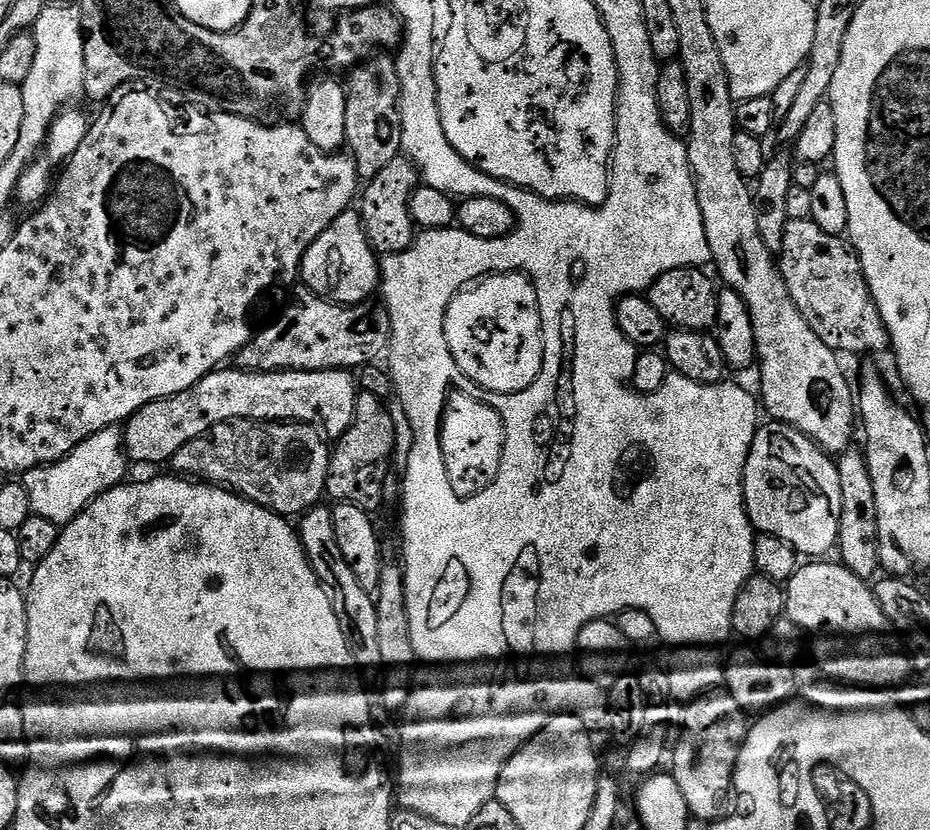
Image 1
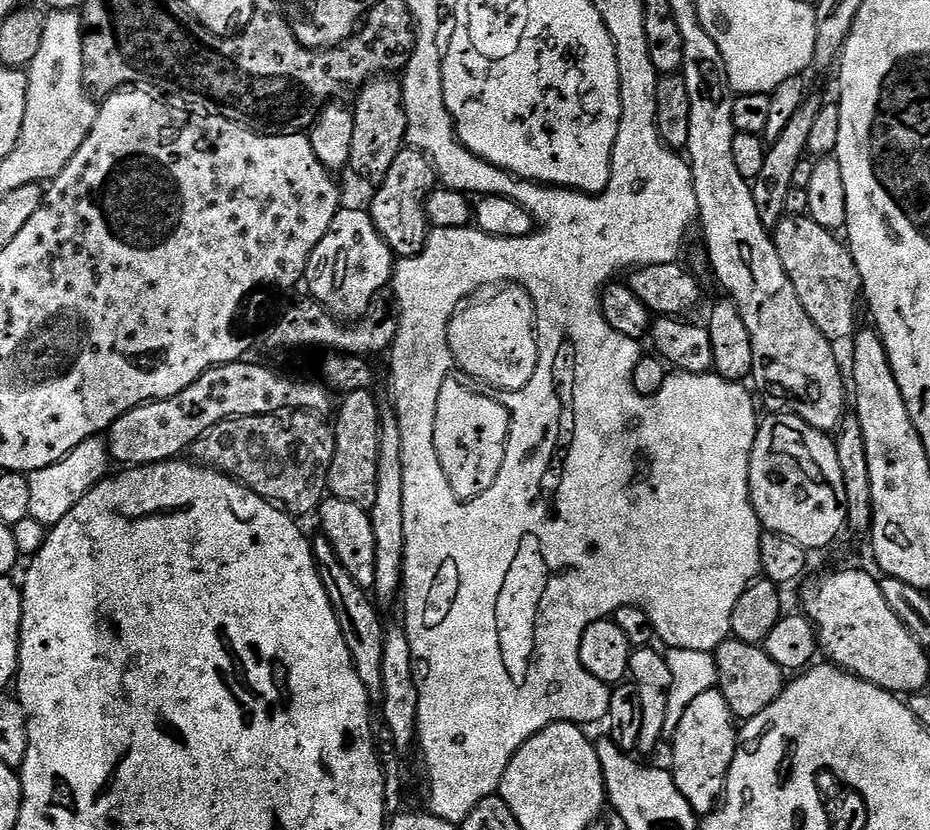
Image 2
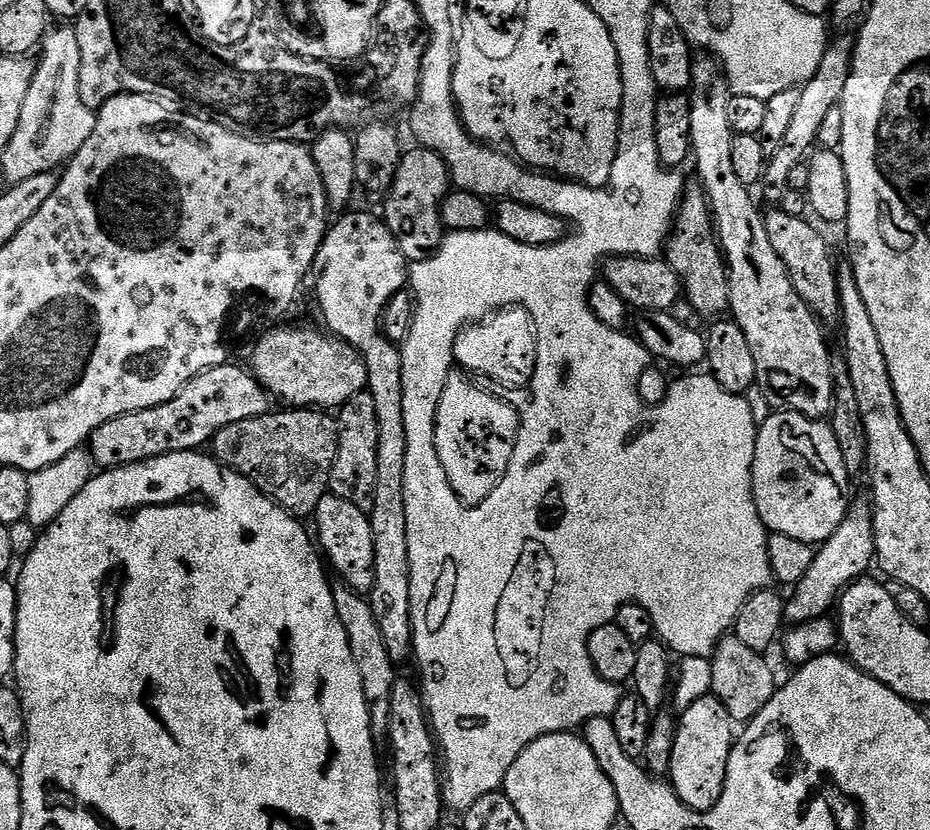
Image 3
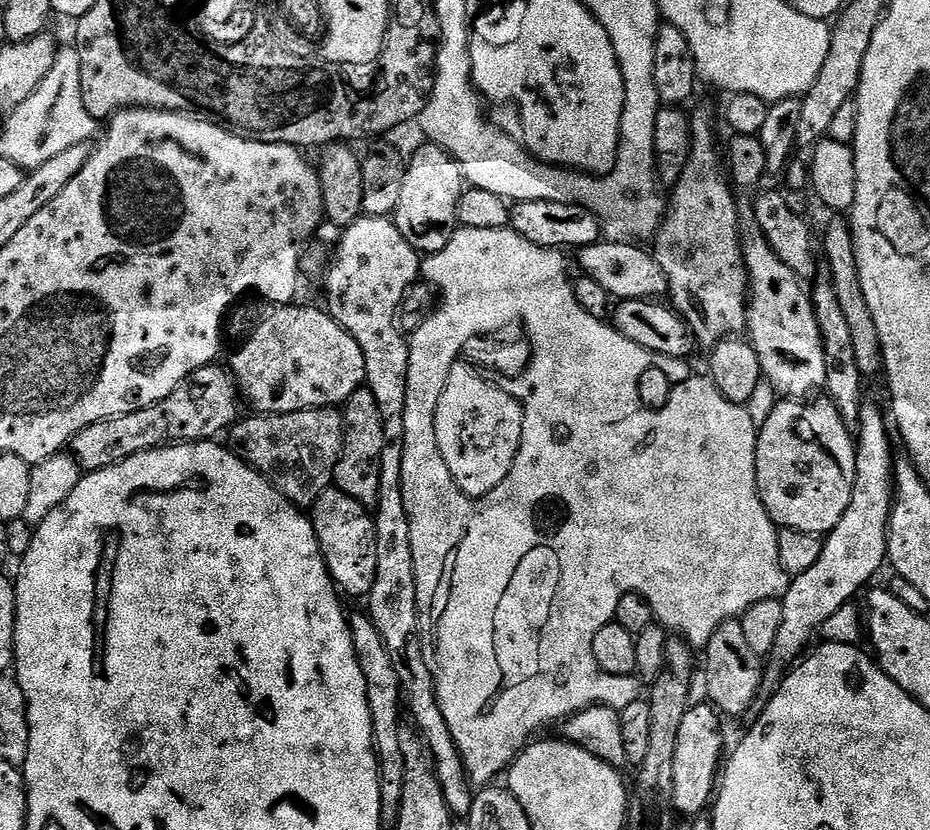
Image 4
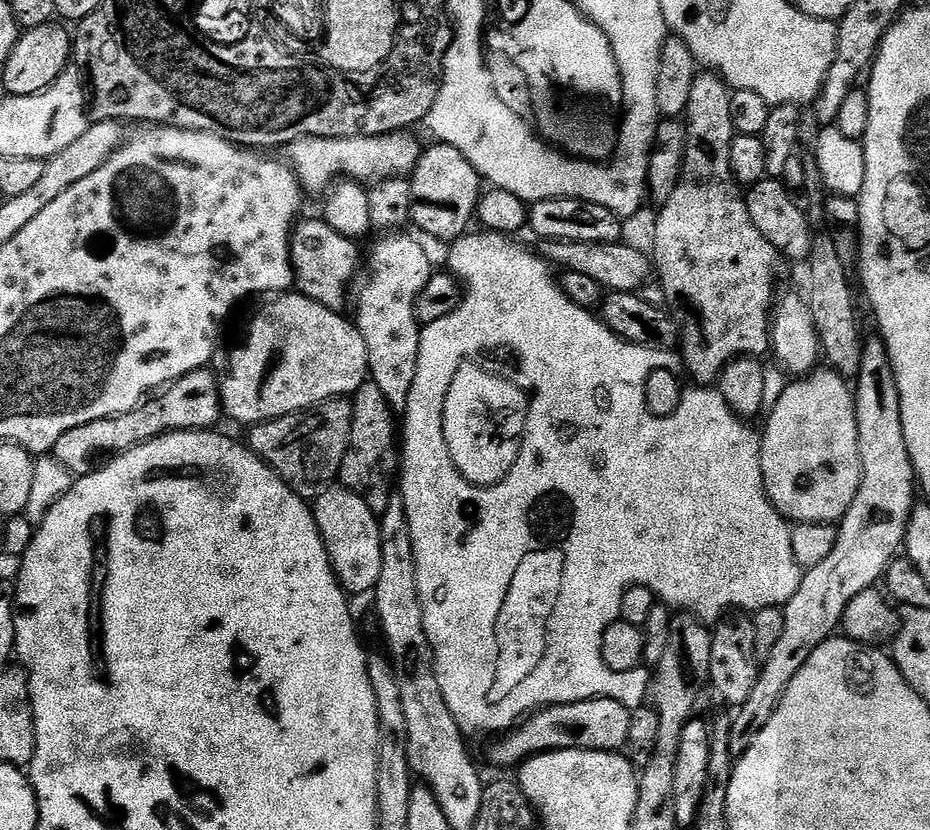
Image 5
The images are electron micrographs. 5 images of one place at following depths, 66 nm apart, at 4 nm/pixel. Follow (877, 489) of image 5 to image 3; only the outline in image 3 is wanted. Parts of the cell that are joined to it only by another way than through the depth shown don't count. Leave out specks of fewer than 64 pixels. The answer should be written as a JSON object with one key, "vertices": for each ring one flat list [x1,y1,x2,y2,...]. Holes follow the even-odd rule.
{"vertices":[[867,499,860,500,849,507,846,518,829,540,819,545,806,578,794,585,796,592,786,600,786,616,792,624,805,624,808,620,817,620,819,616,831,613,839,601,841,592,848,585,865,575,868,567,873,567,876,559,876,535,872,525,873,505]]}

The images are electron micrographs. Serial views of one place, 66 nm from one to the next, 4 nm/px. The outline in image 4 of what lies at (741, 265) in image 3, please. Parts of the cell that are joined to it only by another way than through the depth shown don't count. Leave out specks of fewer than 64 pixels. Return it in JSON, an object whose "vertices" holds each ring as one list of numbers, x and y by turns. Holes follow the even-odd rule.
{"vertices":[[752,226,742,236,744,246,744,265,748,268,748,327,747,339,758,354,758,362,763,379,777,392,777,397,803,401,821,391,826,382,826,354,822,334,818,330,816,315,812,309,812,298,807,287,803,288,801,277,789,264,782,262,778,254,766,242,760,229]]}

